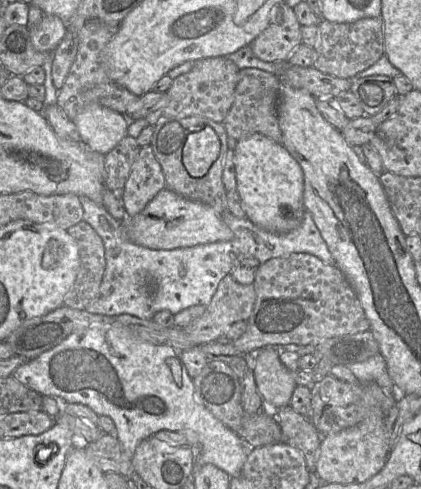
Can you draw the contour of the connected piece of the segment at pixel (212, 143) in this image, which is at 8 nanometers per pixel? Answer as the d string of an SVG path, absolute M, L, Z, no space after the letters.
M210 126L190 133L182 151L182 162L189 175L204 177L217 160L220 147L220 140Z

